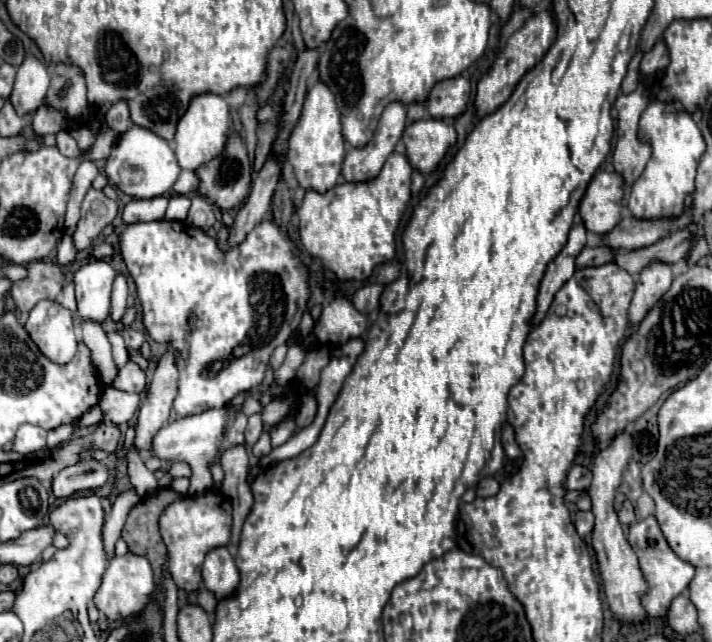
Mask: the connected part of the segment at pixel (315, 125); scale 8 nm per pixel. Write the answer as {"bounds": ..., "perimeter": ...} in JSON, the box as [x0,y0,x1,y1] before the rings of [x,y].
{"bounds":[286,80,346,192],"perimeter":[[[318,80],[306,94],[300,120],[290,134],[288,150],[286,150],[286,160],[292,164],[300,186],[306,190],[316,190],[316,192],[326,192],[326,190],[334,188],[340,182],[342,162],[344,162],[344,154],[346,154],[344,146],[346,146],[346,142],[342,136],[336,98],[334,98],[332,90],[328,86],[324,86],[324,82]]]}

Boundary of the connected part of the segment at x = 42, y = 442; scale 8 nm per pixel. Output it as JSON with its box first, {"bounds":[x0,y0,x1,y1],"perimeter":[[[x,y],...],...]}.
{"bounds":[12,424,46,454],"perimeter":[[[32,424],[20,426],[20,430],[16,432],[16,438],[12,442],[12,450],[20,452],[20,454],[38,452],[44,446],[46,446],[46,430],[32,426]]]}

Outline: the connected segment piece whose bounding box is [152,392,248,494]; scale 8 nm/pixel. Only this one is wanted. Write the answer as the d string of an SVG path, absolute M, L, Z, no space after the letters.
M248 392L244 394L236 394L236 398L232 398L230 404L222 406L222 408L212 408L212 410L204 410L200 414L192 414L186 418L178 418L174 422L170 422L168 426L164 426L156 438L154 438L154 454L162 460L184 460L190 464L192 468L192 476L190 476L190 494L202 494L206 490L212 488L212 474L210 474L210 464L216 460L216 456L224 450L224 440L226 440L226 428L232 422L232 418L236 418L236 414L242 412L242 406L248 398Z

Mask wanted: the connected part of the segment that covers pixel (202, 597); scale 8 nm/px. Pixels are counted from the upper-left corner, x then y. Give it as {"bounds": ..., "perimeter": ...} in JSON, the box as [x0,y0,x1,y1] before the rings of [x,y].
{"bounds":[198,588,218,616],"perimeter":[[[200,588],[200,590],[198,590],[198,606],[204,608],[206,614],[210,614],[210,616],[214,614],[214,610],[216,610],[216,602],[218,602],[218,600],[216,600],[206,588]]]}

